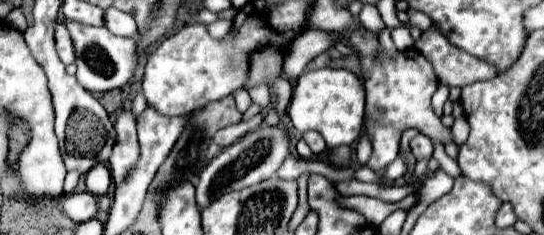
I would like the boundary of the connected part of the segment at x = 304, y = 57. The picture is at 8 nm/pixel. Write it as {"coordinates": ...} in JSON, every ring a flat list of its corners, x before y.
{"coordinates":[[306,28,300,36,296,36,284,52,284,72,290,76,290,80,296,82,304,66,318,54,326,52,334,44,334,40,336,38,332,34,312,28]]}

